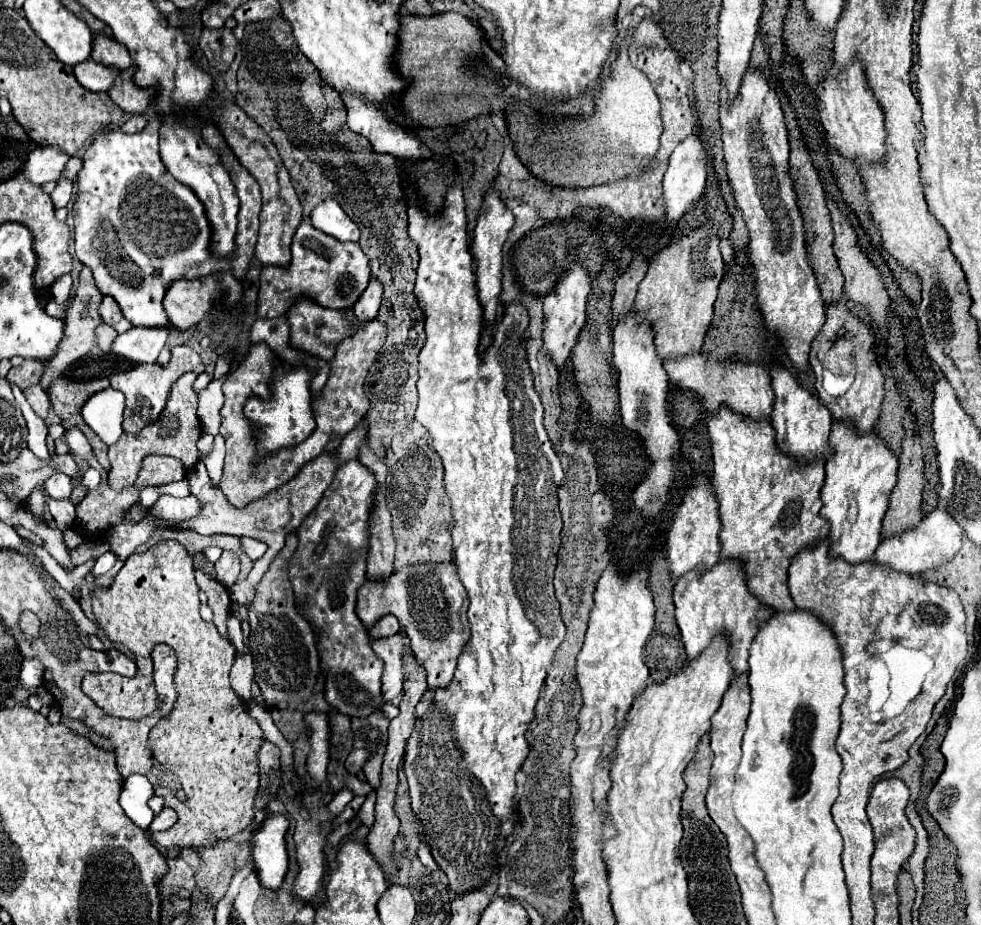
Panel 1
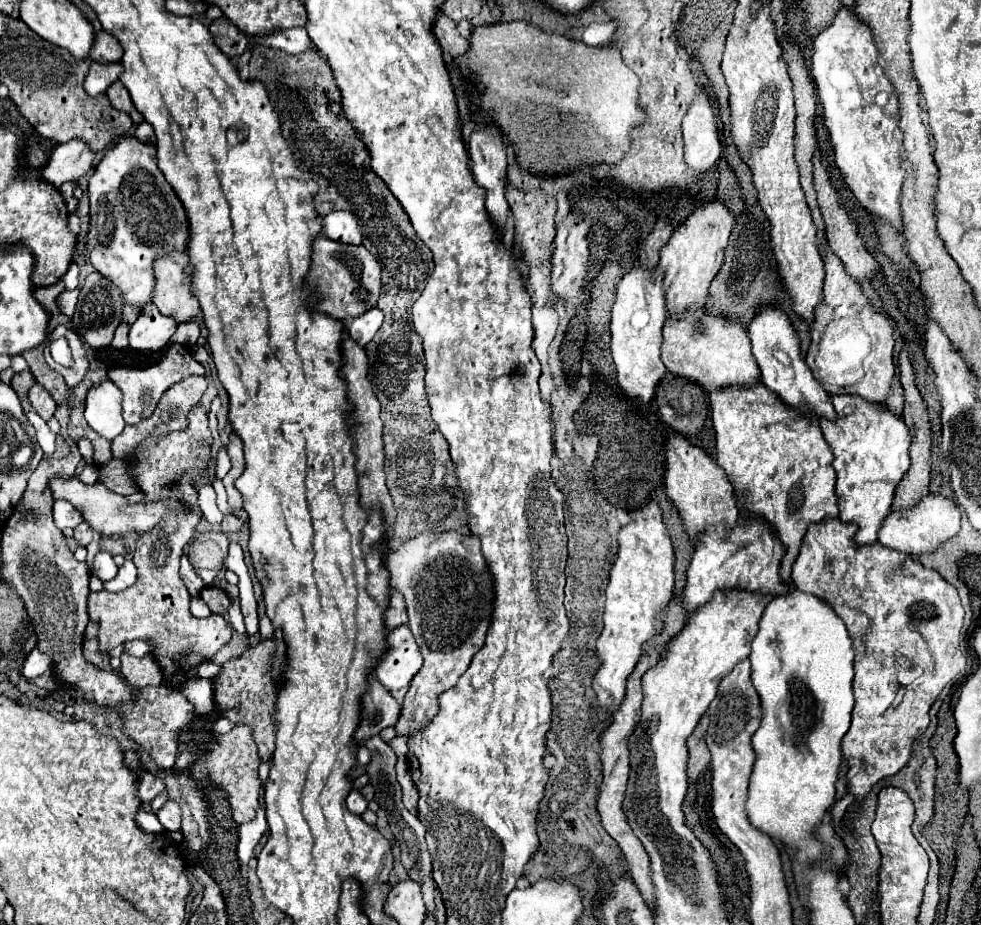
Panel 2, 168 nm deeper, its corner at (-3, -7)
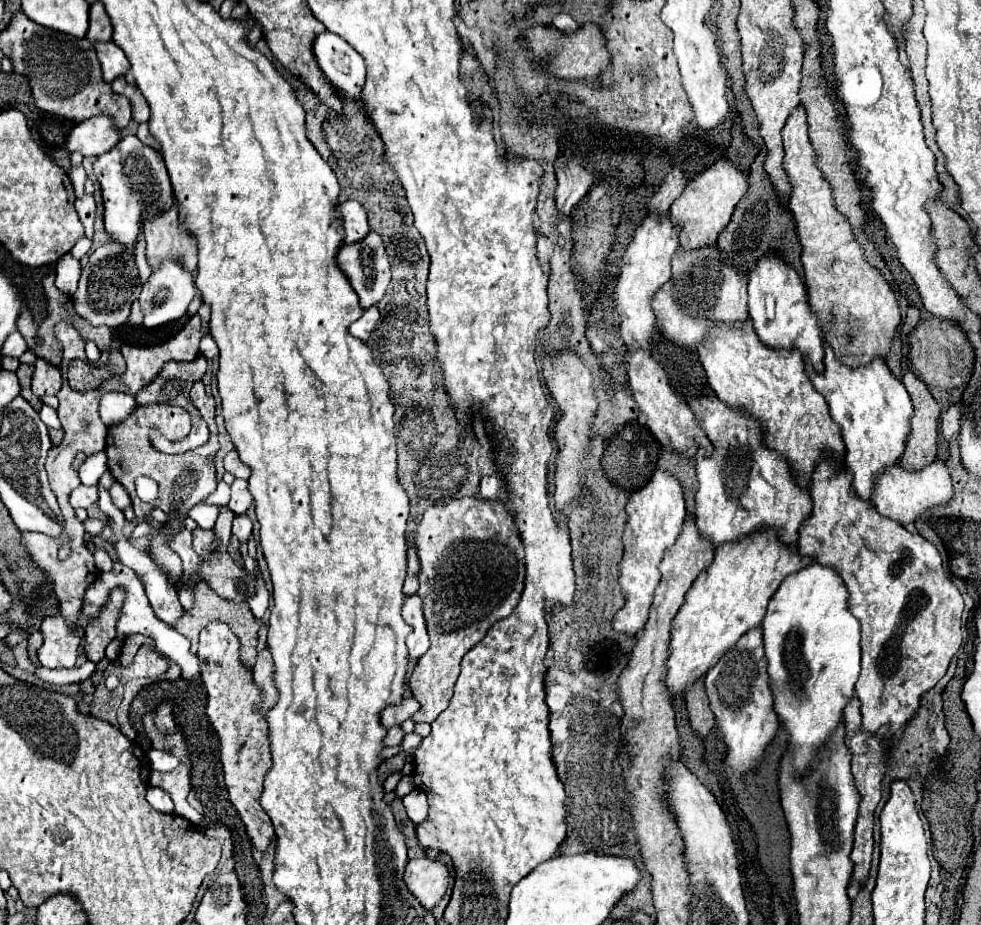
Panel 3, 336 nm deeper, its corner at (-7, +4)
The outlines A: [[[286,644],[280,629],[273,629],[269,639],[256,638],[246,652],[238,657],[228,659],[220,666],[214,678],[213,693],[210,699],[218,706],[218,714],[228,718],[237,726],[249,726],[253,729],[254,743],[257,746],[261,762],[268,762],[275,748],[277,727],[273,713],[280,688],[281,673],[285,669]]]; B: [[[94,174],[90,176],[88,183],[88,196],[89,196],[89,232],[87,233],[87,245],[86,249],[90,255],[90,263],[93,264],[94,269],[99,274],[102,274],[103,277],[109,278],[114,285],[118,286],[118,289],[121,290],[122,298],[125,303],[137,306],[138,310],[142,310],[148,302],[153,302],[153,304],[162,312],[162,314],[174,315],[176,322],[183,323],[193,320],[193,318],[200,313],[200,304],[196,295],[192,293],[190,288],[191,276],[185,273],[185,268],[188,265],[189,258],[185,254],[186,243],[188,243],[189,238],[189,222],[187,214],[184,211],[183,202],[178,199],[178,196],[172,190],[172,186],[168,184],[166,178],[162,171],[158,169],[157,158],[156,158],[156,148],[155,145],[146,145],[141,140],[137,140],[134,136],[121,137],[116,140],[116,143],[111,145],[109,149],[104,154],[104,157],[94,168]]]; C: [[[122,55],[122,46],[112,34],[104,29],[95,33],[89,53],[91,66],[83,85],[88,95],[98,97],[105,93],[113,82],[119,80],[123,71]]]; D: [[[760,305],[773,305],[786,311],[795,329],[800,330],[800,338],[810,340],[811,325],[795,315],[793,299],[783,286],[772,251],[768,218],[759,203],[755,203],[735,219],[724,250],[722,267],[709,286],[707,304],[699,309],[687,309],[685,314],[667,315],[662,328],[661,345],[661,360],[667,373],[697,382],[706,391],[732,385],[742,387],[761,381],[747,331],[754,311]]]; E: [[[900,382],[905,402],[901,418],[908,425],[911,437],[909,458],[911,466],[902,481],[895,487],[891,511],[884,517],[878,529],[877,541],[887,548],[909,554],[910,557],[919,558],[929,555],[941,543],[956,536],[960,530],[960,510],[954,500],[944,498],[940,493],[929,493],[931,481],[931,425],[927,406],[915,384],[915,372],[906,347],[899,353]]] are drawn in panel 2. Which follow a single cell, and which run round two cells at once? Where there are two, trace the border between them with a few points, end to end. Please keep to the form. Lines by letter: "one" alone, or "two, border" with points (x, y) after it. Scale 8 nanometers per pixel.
A: one
B: two, border (184, 252), (173, 250), (161, 255), (153, 262), (154, 284), (152, 301)
C: two, border (91, 61), (100, 63), (120, 62)
D: two, border (707, 303), (708, 309), (712, 313), (719, 313), (725, 317), (733, 318), (746, 329)
E: two, border (928, 492), (921, 500), (908, 508), (891, 509)

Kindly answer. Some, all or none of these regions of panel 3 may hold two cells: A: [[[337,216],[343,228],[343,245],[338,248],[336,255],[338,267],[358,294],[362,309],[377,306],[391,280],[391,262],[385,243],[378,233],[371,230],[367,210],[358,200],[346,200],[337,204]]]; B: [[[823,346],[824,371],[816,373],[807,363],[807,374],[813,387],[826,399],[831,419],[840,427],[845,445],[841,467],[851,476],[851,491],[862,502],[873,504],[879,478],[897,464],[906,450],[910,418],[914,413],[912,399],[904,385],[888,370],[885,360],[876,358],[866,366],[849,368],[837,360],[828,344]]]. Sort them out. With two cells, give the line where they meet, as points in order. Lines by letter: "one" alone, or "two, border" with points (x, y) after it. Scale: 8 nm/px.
A: two, border (371, 230), (353, 242), (343, 243)
B: one

